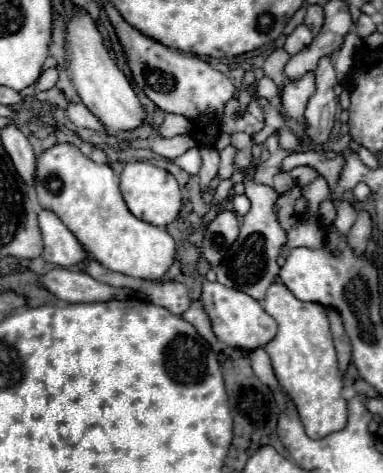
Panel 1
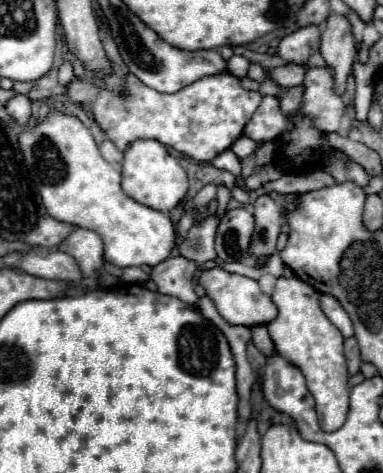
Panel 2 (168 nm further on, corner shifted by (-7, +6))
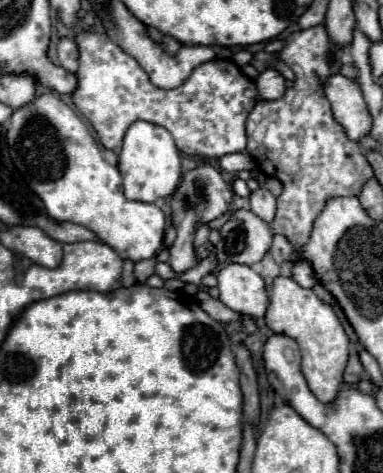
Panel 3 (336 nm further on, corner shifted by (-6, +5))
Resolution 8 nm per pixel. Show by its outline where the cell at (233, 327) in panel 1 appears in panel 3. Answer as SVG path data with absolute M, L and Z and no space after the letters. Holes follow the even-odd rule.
M228 264L218 276L218 300L230 310L264 318L268 310L268 294L264 280L246 264Z

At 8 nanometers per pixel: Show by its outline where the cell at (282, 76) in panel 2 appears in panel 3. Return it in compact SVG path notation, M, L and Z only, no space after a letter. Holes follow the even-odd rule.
M266 68L256 78L256 86L262 100L276 100L282 98L282 94L286 92L286 80L276 68Z

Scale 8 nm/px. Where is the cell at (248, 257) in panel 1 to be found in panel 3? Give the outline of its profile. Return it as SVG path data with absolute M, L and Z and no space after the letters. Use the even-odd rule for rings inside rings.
M258 178L258 180L260 180L262 188L250 194L250 206L258 218L262 218L266 224L270 224L276 214L276 198L264 188L264 178Z

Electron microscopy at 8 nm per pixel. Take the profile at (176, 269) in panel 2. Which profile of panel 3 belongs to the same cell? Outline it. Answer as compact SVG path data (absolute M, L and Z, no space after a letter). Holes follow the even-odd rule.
M198 166L190 172L186 172L180 180L180 186L176 188L176 192L170 198L170 206L172 206L172 222L178 230L178 236L172 244L172 248L168 250L168 260L166 264L176 272L176 274L184 274L186 270L194 268L196 264L200 264L196 250L192 246L194 240L194 232L196 226L202 222L212 222L214 218L222 216L228 208L230 208L230 200L232 200L232 188L222 180L220 172L212 166Z

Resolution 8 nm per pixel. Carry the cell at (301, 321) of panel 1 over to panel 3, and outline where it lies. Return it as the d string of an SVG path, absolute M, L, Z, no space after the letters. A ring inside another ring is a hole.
M278 276L274 280L274 288L270 292L266 326L274 334L284 334L298 342L300 352L302 352L302 372L306 376L308 388L322 404L334 402L340 392L340 386L344 382L342 374L344 374L344 368L348 362L350 340L348 340L338 316L334 314L332 306L320 302L312 290L298 286L292 278Z

